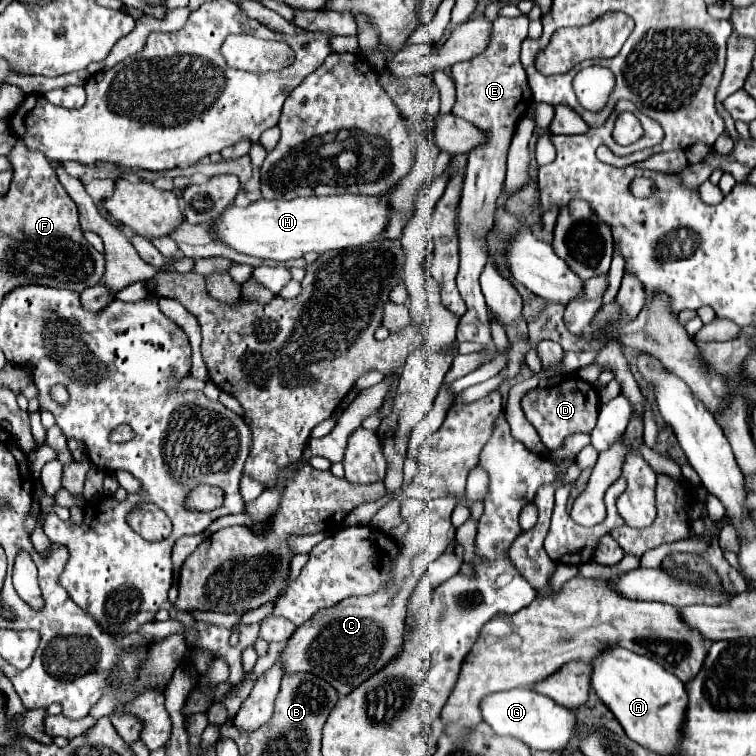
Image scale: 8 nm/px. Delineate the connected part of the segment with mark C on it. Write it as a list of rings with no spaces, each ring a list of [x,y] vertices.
[[[447,494],[437,500],[433,500],[433,516],[415,520],[409,524],[407,534],[399,540],[401,556],[397,558],[393,566],[393,582],[387,590],[377,592],[377,596],[353,596],[349,600],[343,600],[341,604],[335,604],[331,608],[323,608],[307,620],[297,632],[291,636],[291,640],[285,644],[285,648],[279,652],[279,662],[283,666],[283,674],[295,674],[295,672],[309,672],[325,682],[329,682],[341,696],[347,696],[353,692],[359,684],[363,684],[367,678],[377,674],[385,664],[397,658],[397,652],[401,652],[403,646],[403,632],[405,632],[405,606],[407,598],[425,574],[425,568],[437,560],[445,552],[445,548],[453,540],[453,524],[451,524],[451,512],[457,506],[457,496]]]

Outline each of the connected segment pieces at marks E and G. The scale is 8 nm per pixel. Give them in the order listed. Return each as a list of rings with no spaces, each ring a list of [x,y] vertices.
[[[527,16],[519,18],[497,18],[493,28],[491,46],[473,60],[459,62],[451,66],[451,76],[457,88],[457,102],[453,106],[453,114],[469,120],[477,128],[487,134],[487,142],[473,152],[469,152],[463,196],[459,204],[459,274],[457,288],[461,298],[467,304],[467,312],[461,316],[457,326],[457,342],[481,342],[485,350],[493,352],[495,344],[491,340],[491,332],[487,326],[489,312],[485,306],[483,292],[479,288],[479,276],[487,264],[487,234],[493,226],[495,200],[503,192],[505,168],[507,168],[507,150],[517,128],[519,118],[523,118],[533,104],[531,88],[527,84],[525,70],[519,60],[521,42],[527,38]]]
[[[509,690],[509,692],[497,692],[483,700],[481,704],[483,720],[501,736],[513,736],[523,740],[531,750],[547,750],[547,752],[561,752],[569,746],[571,738],[575,736],[577,718],[575,714],[559,706],[555,700],[537,694],[535,690]]]

